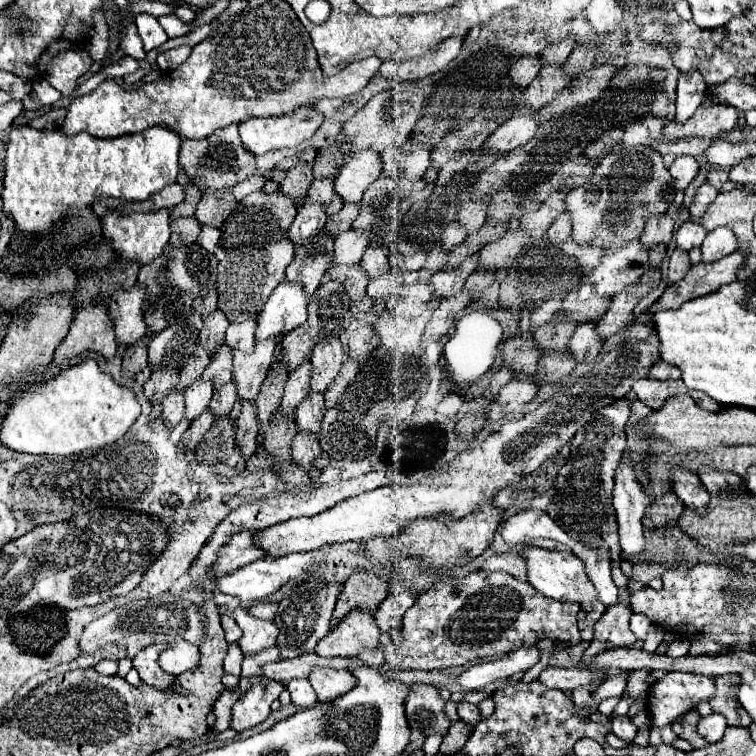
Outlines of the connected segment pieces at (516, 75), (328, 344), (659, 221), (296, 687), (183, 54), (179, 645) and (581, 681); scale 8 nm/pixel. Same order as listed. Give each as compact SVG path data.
M523 56L519 58L511 70L509 70L509 78L511 78L511 84L513 86L529 86L529 82L533 82L533 78L539 74L541 70L541 58L539 56Z
M327 338L313 348L313 372L311 372L311 392L325 392L335 380L343 362L343 344L339 338Z
M661 214L661 216L653 216L647 220L647 226L643 228L641 234L641 242L645 248L653 248L655 244L669 244L671 236L673 236L673 226L675 220L669 214Z
M291 678L289 682L285 682L287 690L291 692L291 702L301 706L301 708L309 708L311 704L317 702L315 690L311 688L307 678Z
M183 44L183 46L179 46L179 48L173 48L173 50L167 50L167 52L161 52L161 54L157 56L157 66L159 66L163 72L173 70L173 68L177 68L181 62L185 62L189 54L191 54L191 46L187 46L187 44Z
M177 640L175 644L171 644L169 648L165 648L159 656L159 664L165 672L179 676L185 670L195 668L199 662L199 650L197 646L185 642L185 640Z
M547 666L539 674L537 682L541 682L543 686L559 688L559 690L575 690L579 686L587 686L587 684L593 684L593 682L603 682L605 678L607 678L607 674L601 672L601 670L589 672L589 670L579 670L579 668L563 670L563 668Z

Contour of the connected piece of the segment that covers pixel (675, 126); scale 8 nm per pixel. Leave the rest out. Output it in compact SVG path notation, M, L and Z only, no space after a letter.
M729 104L699 106L689 122L669 122L665 126L665 140L677 138L717 138L719 132L733 130L737 124L737 108Z

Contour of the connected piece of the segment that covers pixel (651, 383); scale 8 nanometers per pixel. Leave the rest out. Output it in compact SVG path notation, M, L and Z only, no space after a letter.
M645 378L645 380L637 380L631 388L633 396L637 400L641 400L643 404L647 404L651 410L657 410L665 404L665 400L669 396L675 396L679 392L685 392L689 396L695 398L695 392L689 390L681 380L675 382L661 382L661 380L653 380L653 378Z

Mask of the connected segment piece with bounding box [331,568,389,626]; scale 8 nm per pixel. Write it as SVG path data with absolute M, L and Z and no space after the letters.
M359 568L345 584L333 610L331 624L335 626L353 608L377 608L389 590L389 580Z

